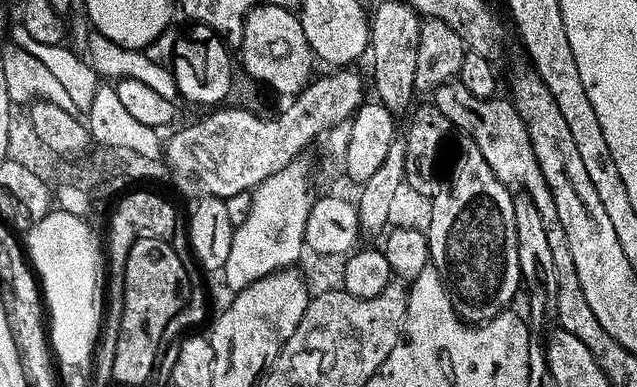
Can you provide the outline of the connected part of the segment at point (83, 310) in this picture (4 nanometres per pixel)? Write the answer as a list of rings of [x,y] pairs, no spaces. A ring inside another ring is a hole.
[[[53,211],[27,233],[26,252],[35,275],[44,283],[52,315],[50,347],[55,359],[69,370],[84,370],[93,363],[106,311],[106,256],[87,219]]]

